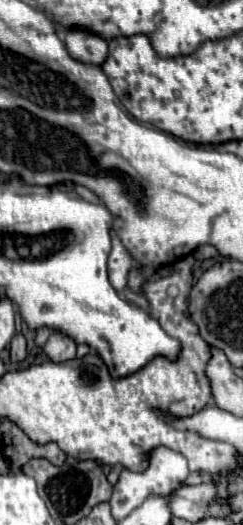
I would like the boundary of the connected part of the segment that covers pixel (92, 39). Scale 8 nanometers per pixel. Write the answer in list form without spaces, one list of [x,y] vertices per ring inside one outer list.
[[[69,27],[65,33],[65,47],[77,61],[101,65],[107,57],[107,41],[93,31]]]

